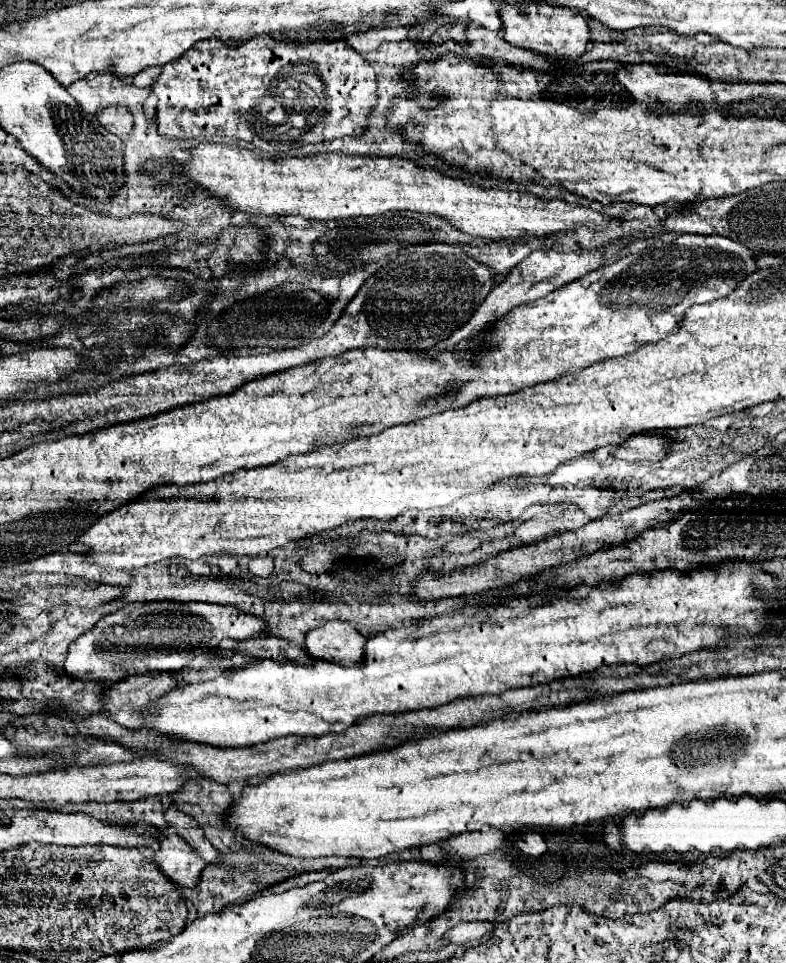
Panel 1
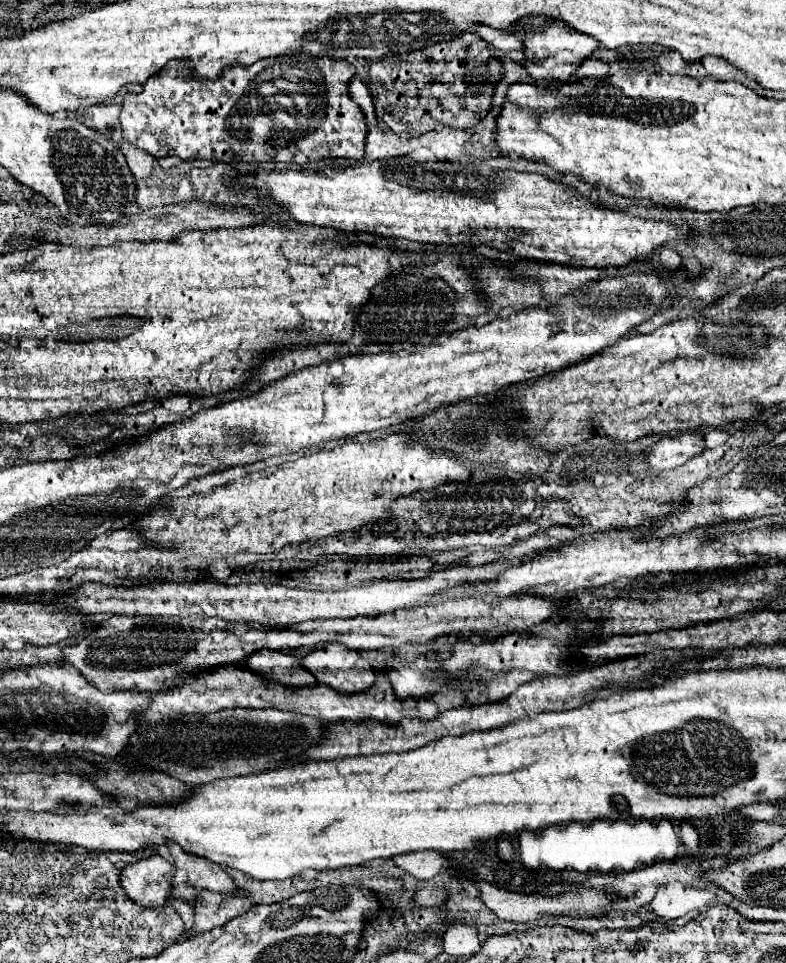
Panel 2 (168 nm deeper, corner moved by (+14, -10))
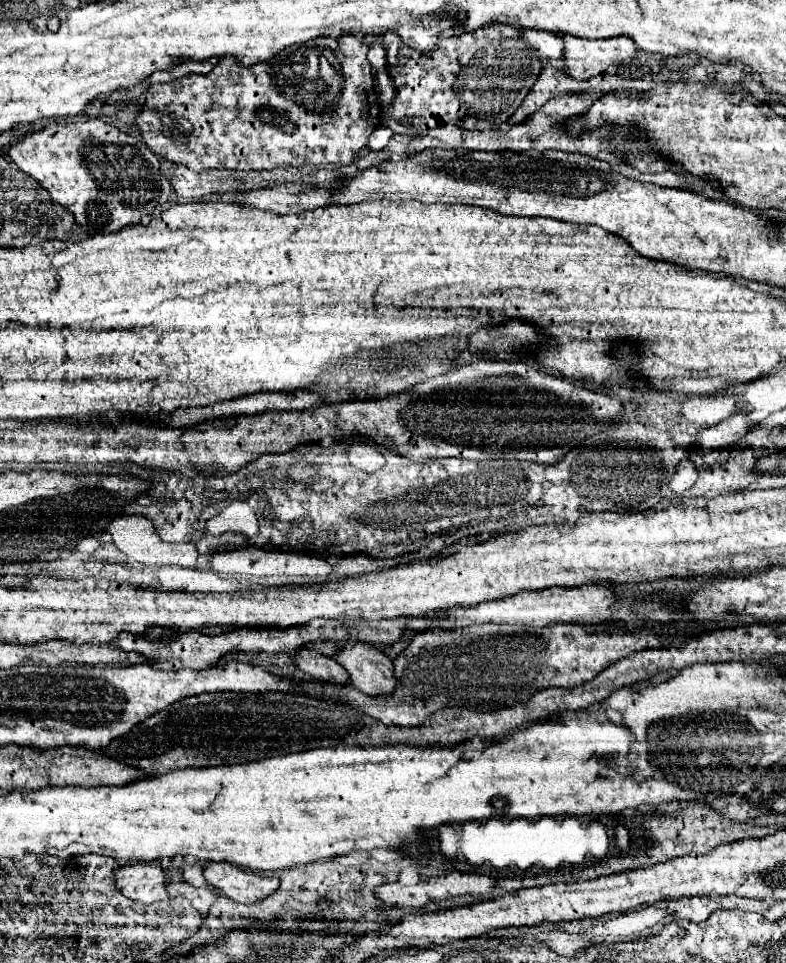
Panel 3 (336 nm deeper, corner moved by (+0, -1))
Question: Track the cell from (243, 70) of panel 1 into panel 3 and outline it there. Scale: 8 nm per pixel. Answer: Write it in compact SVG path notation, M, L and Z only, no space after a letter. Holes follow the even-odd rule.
M342 37L342 41L332 41L332 65L326 59L320 61L330 39L318 39L312 45L292 45L270 61L250 65L250 69L238 69L234 61L218 61L208 75L192 73L172 83L152 85L134 123L158 159L182 163L194 171L214 167L272 169L278 165L350 165L380 125L380 105L364 43L354 39ZM322 63L328 65L330 73L322 73ZM164 117L184 119L192 125L192 131L186 137L168 137L166 131L170 129L172 133L172 127L166 127Z

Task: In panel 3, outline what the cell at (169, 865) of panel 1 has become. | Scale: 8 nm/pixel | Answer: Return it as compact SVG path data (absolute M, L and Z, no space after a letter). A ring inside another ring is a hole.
M160 861L122 865L114 875L118 889L132 901L150 905L168 899L166 887L170 881L170 873L162 869Z

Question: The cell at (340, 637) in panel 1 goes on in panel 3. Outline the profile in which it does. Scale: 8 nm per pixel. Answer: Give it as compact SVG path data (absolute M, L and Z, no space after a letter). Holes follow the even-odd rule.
M346 641L334 657L350 675L350 683L366 695L392 693L396 685L392 661L374 645Z

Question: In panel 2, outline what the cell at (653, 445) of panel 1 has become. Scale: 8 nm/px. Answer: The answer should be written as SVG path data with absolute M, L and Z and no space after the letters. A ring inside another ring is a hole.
M687 433L676 437L668 436L650 448L650 452L646 454L646 462L652 468L672 470L694 456L702 454L704 450L706 450L704 436L701 434Z

